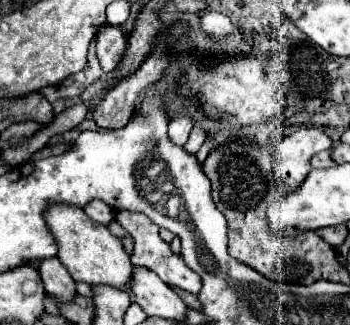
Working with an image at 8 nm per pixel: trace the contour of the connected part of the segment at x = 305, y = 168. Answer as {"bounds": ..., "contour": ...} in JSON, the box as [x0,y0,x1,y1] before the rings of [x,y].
{"bounds":[274,128,332,194],"contour":[[[296,128],[290,136],[286,136],[274,152],[276,176],[280,180],[282,194],[294,192],[302,180],[310,174],[310,160],[322,150],[332,148],[330,138],[320,128]]]}

